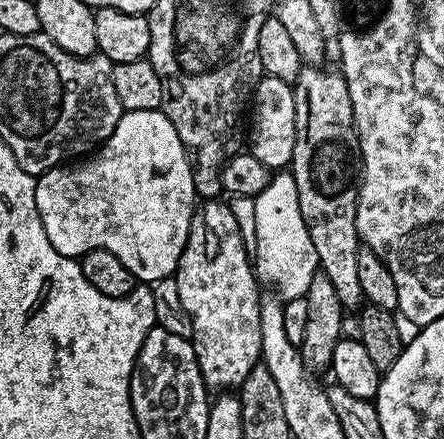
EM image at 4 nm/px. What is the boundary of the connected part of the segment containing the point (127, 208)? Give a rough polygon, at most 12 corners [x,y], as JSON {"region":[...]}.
{"region":[[163,110],[36,181],[50,245],[175,276],[198,210]]}

